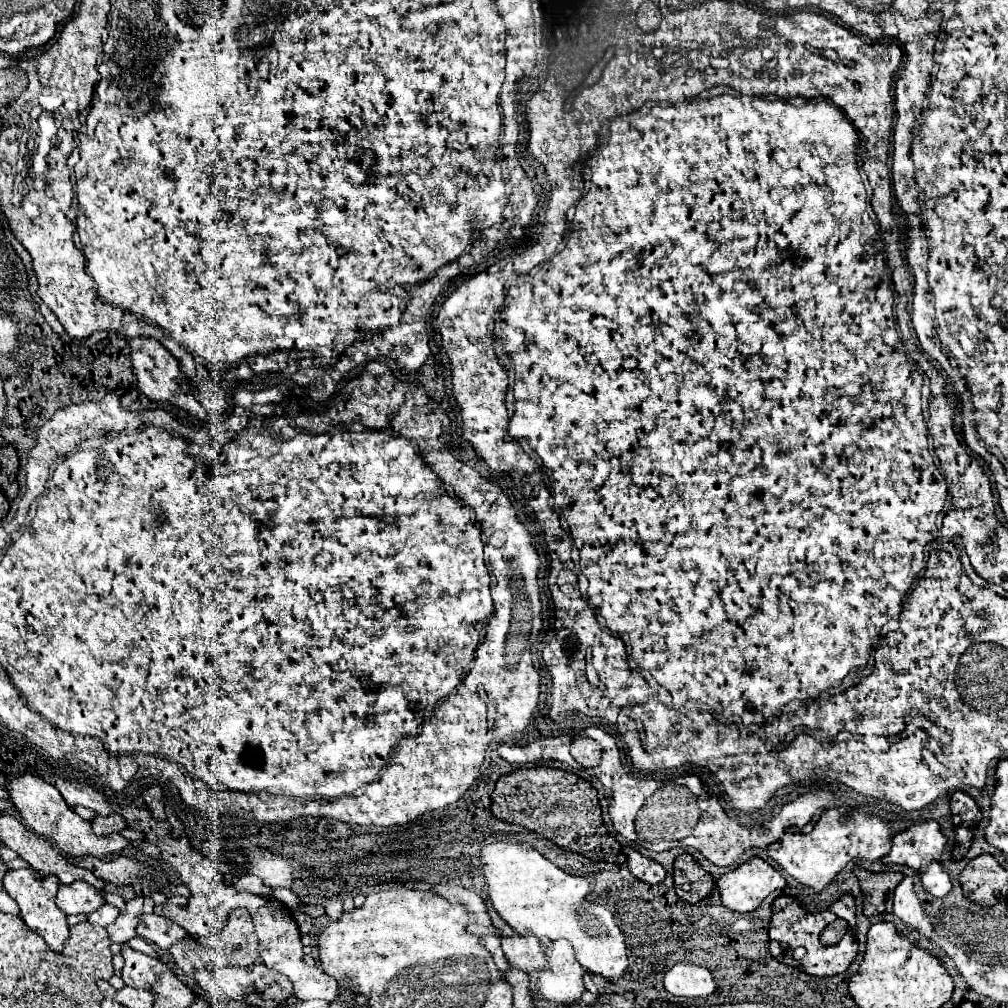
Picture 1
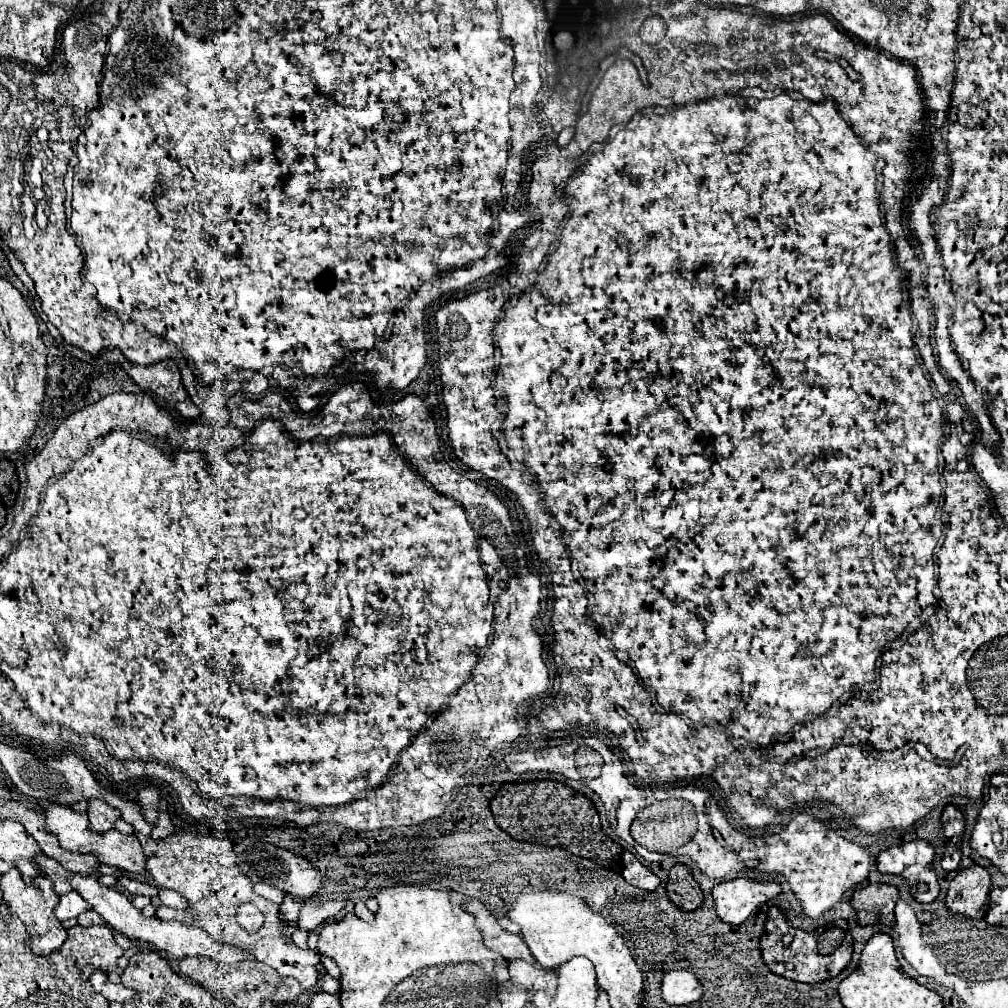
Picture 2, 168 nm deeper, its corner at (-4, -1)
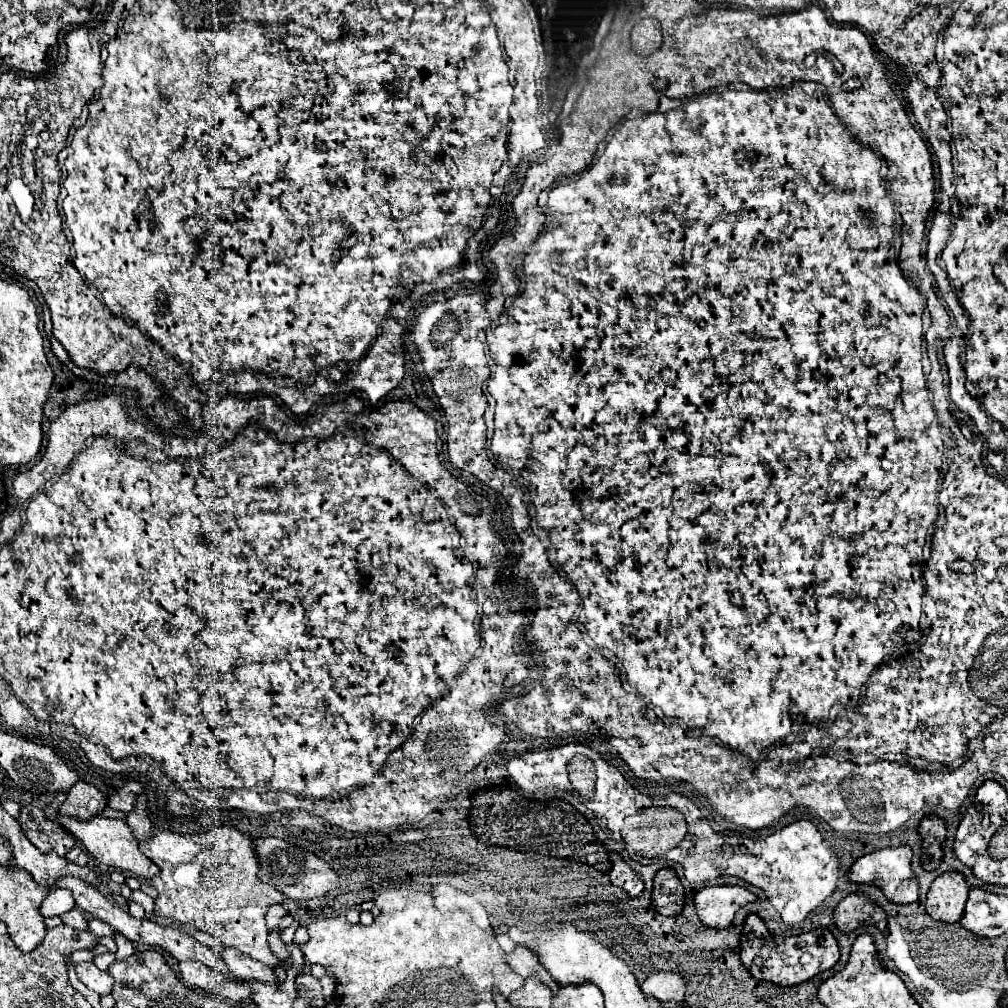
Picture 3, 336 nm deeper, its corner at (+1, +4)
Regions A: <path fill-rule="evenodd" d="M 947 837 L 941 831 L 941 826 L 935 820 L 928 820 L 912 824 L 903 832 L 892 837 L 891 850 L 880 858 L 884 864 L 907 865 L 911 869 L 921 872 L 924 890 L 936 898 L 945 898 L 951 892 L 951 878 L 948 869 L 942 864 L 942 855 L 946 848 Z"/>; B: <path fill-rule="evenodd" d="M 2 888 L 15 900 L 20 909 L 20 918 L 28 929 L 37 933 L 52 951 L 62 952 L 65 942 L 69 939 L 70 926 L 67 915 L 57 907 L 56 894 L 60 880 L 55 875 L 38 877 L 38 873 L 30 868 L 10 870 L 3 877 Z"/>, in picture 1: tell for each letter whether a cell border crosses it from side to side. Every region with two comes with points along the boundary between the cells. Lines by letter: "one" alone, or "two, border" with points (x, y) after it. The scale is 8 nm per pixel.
A: one
B: one

